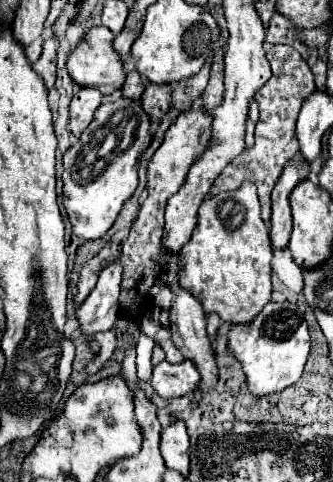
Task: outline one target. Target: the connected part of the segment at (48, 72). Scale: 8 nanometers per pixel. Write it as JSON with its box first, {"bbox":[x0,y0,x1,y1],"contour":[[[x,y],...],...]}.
{"bbox":[34,39,58,89],"contour":[[[46,39],[42,55],[34,63],[34,69],[42,75],[48,89],[52,89],[54,81],[56,81],[56,49],[58,49],[58,41],[56,39]]]}

